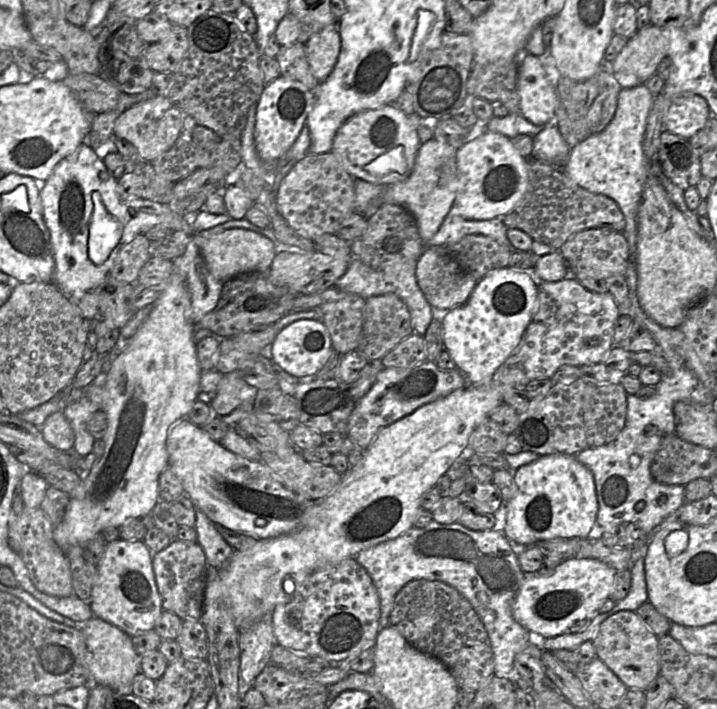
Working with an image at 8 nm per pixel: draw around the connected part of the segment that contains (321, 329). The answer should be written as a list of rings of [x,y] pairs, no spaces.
[[[301,319],[281,329],[269,348],[269,359],[290,375],[300,378],[316,374],[332,349],[329,333],[321,320]]]

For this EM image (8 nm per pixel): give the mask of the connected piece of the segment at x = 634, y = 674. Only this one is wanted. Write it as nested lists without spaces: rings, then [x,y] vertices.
[[[622,610],[604,620],[593,641],[596,654],[628,689],[645,691],[660,675],[658,637],[636,611]]]

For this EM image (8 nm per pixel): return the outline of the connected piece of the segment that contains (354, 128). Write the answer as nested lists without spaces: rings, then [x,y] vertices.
[[[389,104],[348,118],[336,132],[331,152],[354,179],[391,185],[409,176],[420,145],[416,127],[409,116]]]

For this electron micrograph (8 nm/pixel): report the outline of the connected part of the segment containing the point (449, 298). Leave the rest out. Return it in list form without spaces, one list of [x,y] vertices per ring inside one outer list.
[[[428,246],[417,261],[416,280],[432,308],[444,313],[466,303],[478,283],[478,280],[463,271],[455,260],[448,256],[446,247]]]

